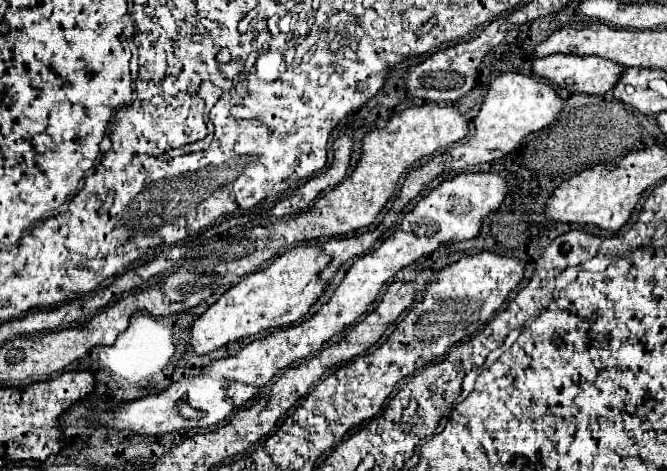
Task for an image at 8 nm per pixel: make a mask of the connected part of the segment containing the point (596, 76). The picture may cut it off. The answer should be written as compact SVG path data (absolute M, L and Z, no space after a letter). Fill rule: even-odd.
M552 54L548 58L536 58L532 62L532 72L550 80L550 82L556 82L560 88L566 88L568 92L584 92L584 94L606 94L608 90L614 88L614 84L618 84L622 72L626 68L612 62L612 60L606 60L606 58L600 58L600 56L560 56L560 54Z

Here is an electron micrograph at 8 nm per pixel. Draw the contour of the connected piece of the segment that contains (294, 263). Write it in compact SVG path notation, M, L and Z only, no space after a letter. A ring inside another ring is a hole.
M296 246L278 256L266 270L242 278L194 322L190 330L194 352L202 356L220 346L226 346L228 342L236 342L264 330L276 330L298 322L324 294L328 280L318 278L318 274L330 264L330 260L332 256L326 254L320 246Z

